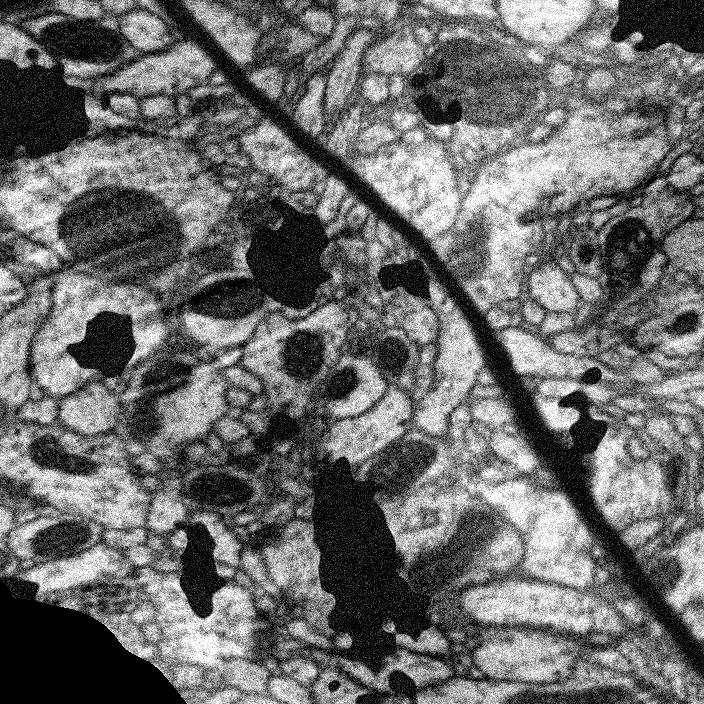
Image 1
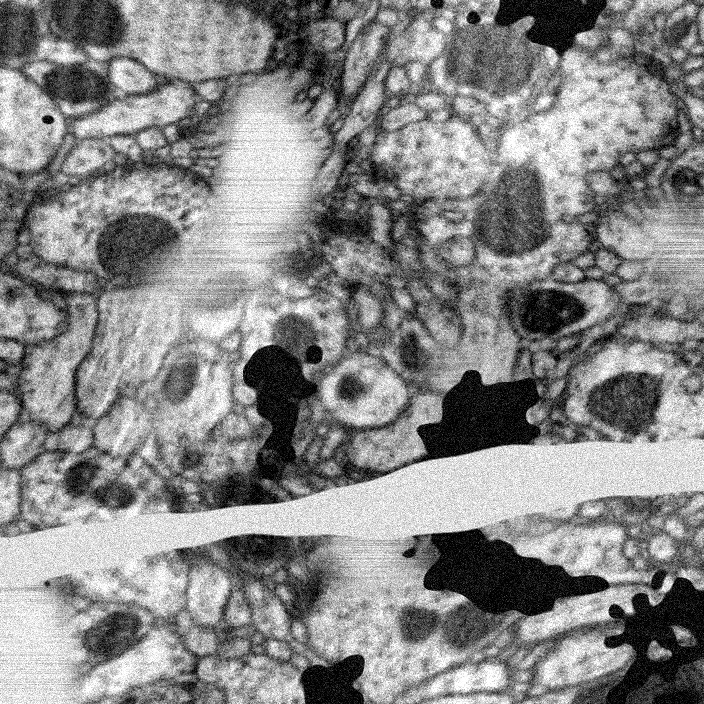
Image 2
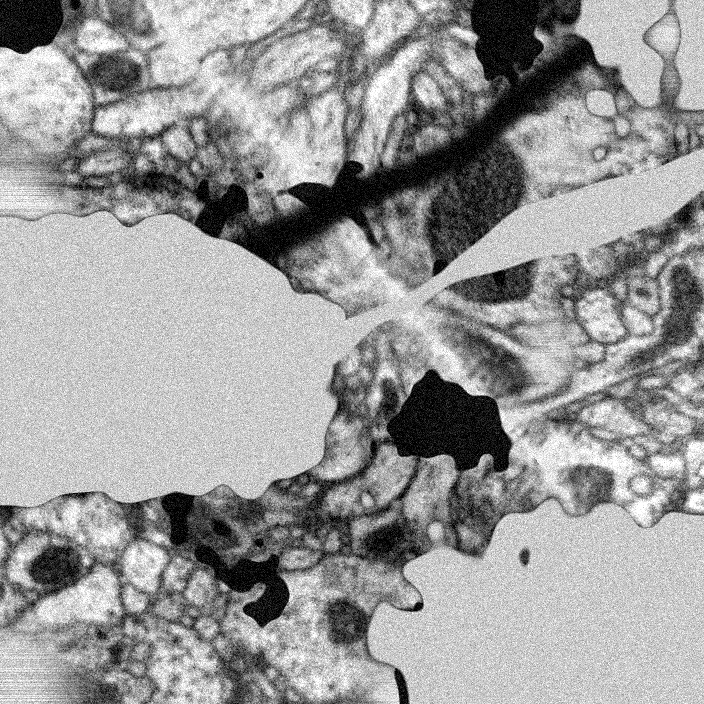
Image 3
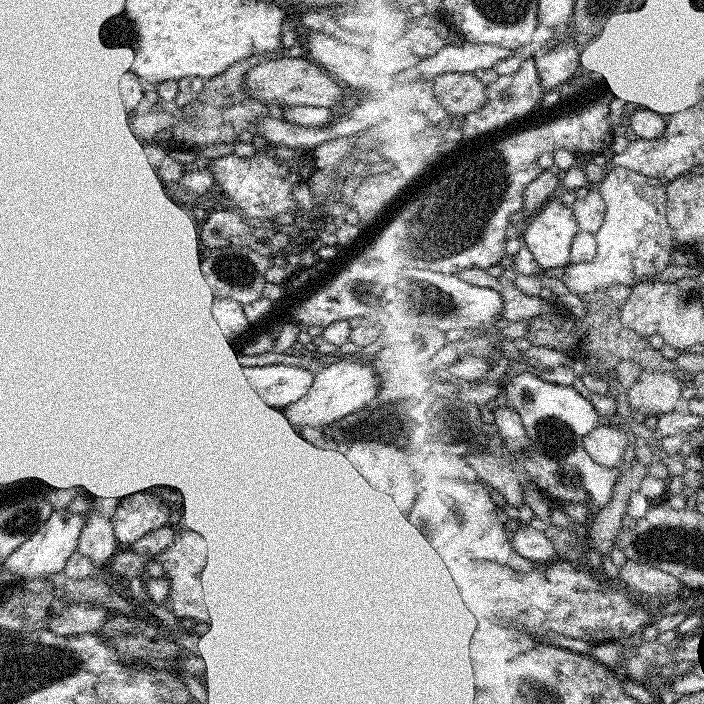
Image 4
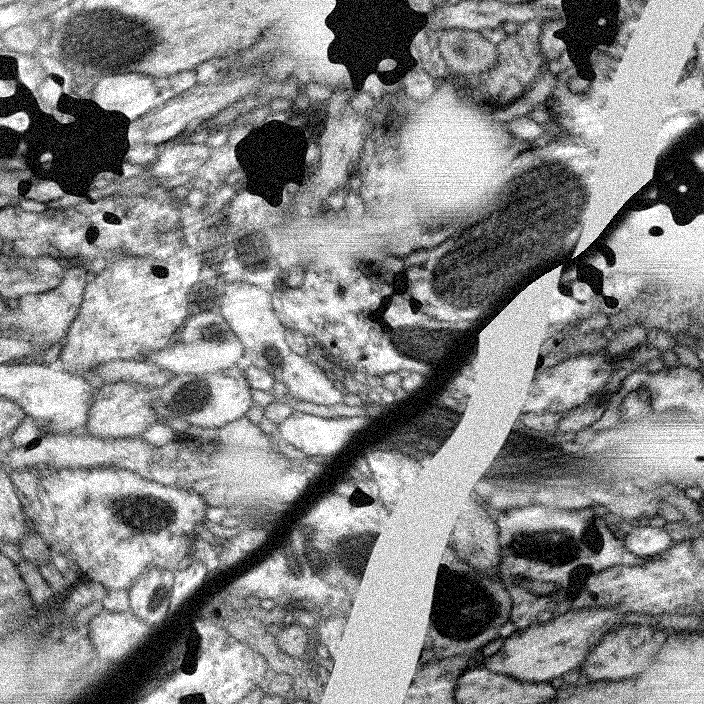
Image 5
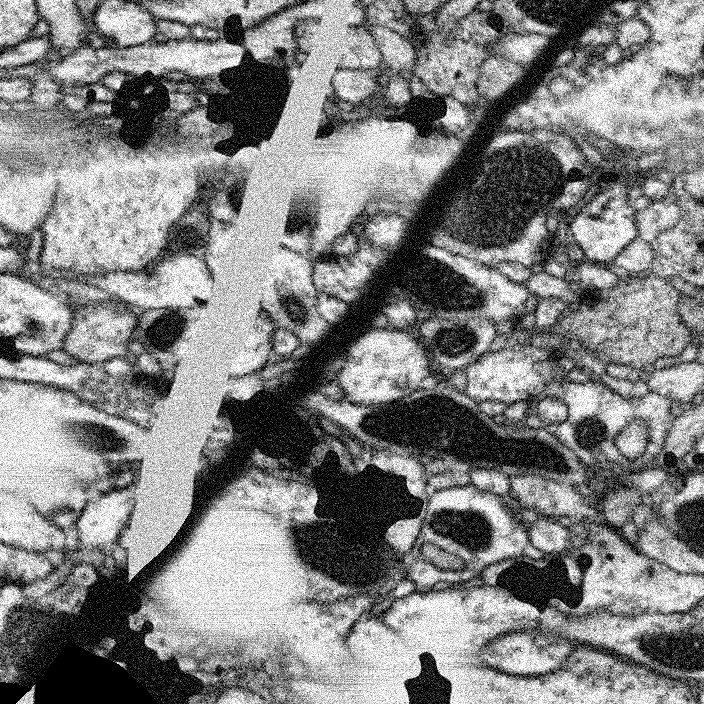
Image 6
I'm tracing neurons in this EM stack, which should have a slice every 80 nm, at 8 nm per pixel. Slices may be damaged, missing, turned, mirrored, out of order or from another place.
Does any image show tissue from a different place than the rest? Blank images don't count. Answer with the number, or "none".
none

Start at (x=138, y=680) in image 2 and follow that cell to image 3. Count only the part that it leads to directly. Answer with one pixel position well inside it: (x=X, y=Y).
(x=97, y=602)

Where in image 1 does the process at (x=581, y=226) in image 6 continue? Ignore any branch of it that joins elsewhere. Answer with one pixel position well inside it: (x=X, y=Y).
(x=556, y=292)

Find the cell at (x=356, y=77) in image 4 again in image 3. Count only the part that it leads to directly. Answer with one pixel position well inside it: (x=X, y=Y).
(x=356, y=6)

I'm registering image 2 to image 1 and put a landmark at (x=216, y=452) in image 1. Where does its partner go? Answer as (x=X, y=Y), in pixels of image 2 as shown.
(x=225, y=460)

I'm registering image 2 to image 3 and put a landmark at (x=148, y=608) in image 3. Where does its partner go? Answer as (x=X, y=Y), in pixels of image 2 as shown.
(x=222, y=647)

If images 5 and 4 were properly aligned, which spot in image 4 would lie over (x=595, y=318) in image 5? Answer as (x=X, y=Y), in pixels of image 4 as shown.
(x=492, y=320)

